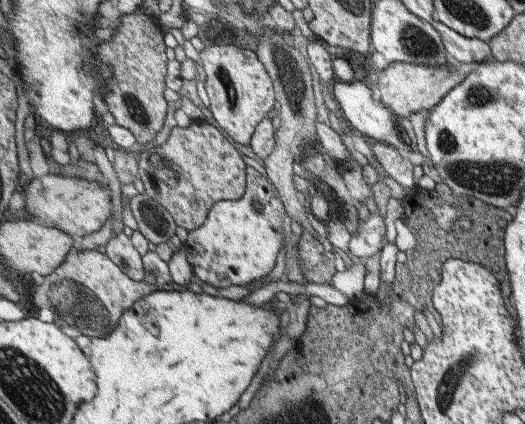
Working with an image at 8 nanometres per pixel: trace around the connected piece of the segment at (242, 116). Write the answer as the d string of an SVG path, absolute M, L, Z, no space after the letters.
M236 45L205 47L199 52L206 72L210 111L219 127L242 145L252 144L258 126L270 116L278 98L269 68L255 50Z

